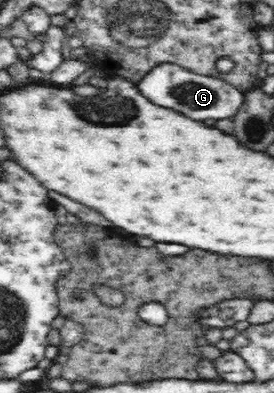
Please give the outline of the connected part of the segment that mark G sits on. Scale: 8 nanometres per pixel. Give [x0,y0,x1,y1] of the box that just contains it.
[138,63,244,120]

